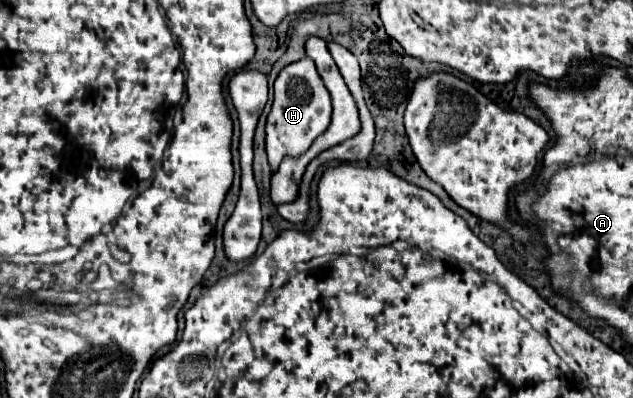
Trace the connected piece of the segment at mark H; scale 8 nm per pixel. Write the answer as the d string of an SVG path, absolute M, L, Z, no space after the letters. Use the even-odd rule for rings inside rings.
M301 58L281 70L273 84L273 104L265 122L265 152L271 172L275 172L285 156L299 156L307 152L313 140L331 124L331 94L311 58Z

